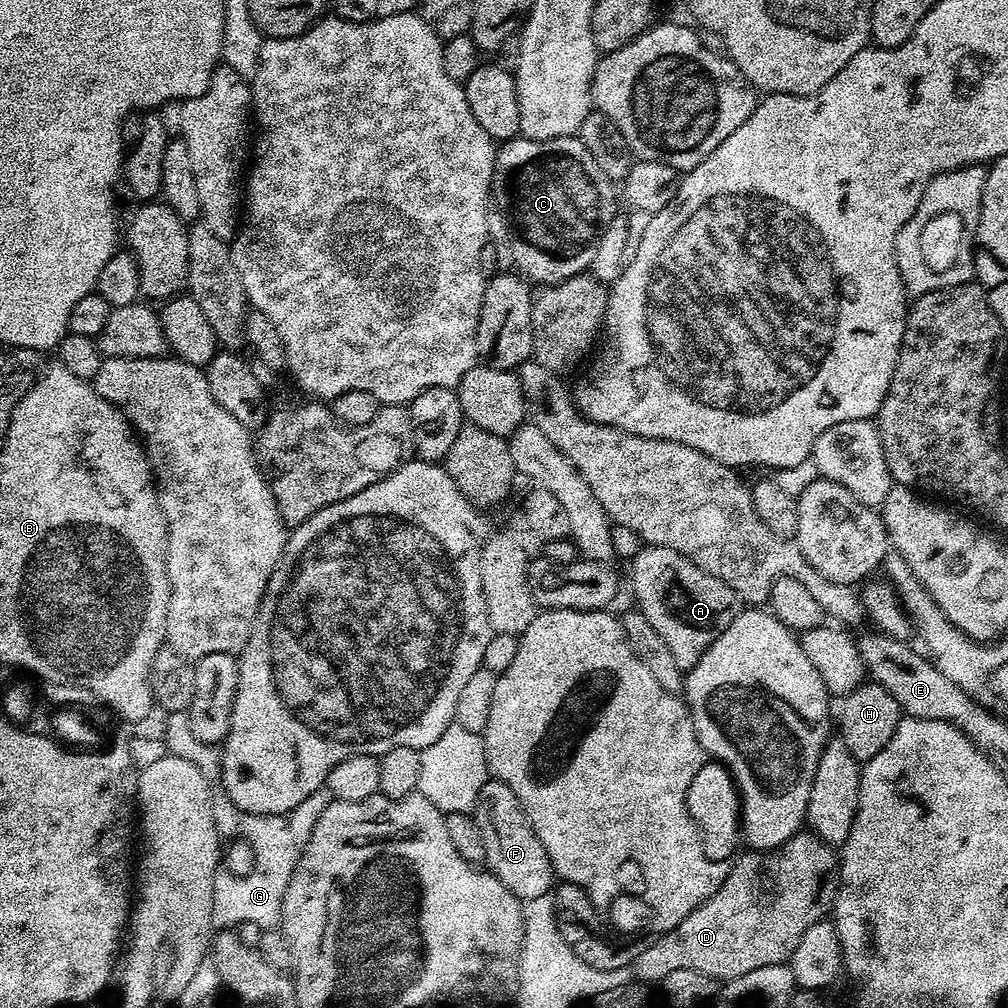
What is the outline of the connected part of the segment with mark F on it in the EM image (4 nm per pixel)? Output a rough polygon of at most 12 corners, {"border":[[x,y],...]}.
{"border":[[510,786],[478,790],[483,863],[523,902],[554,873]]}

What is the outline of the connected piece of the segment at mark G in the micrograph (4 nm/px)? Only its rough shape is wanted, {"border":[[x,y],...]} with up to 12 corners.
{"border":[[213,793],[221,837],[250,844],[244,876],[217,869],[213,931],[281,922],[302,851],[287,817]]}

